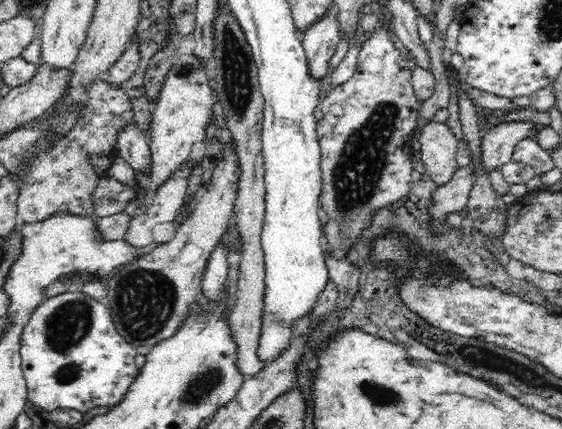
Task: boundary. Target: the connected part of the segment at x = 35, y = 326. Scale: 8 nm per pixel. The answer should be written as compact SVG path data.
M78 288L39 304L26 321L19 344L28 399L48 412L67 408L85 413L91 407L117 405L139 370L136 347L119 334L111 310Z

